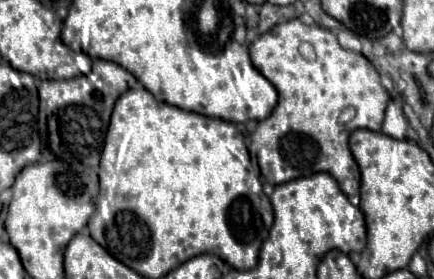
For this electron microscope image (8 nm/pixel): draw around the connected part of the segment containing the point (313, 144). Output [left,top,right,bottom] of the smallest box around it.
[246,19,389,195]

